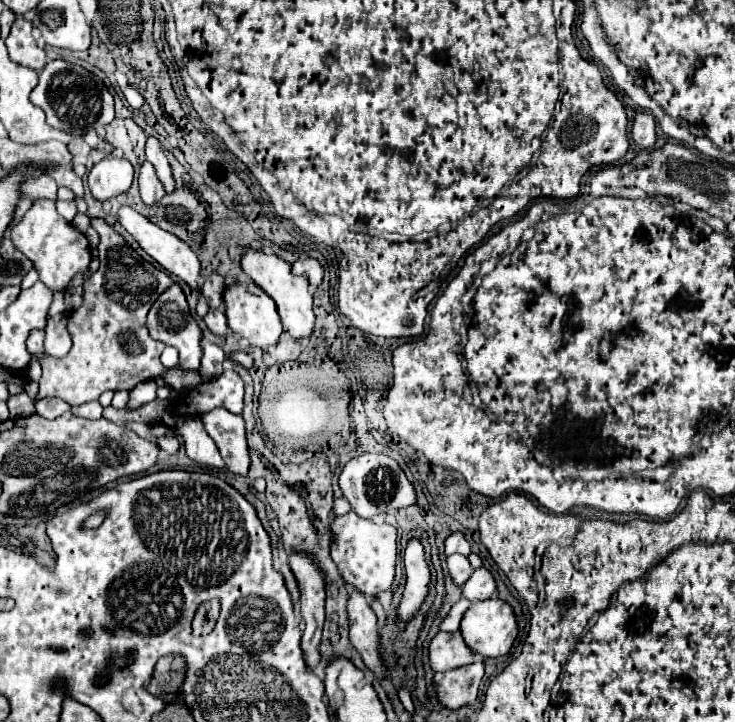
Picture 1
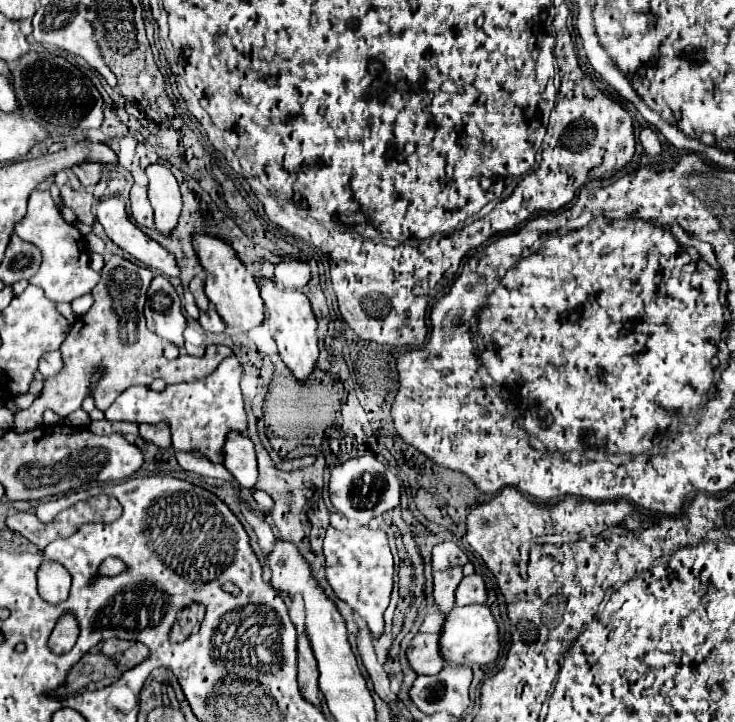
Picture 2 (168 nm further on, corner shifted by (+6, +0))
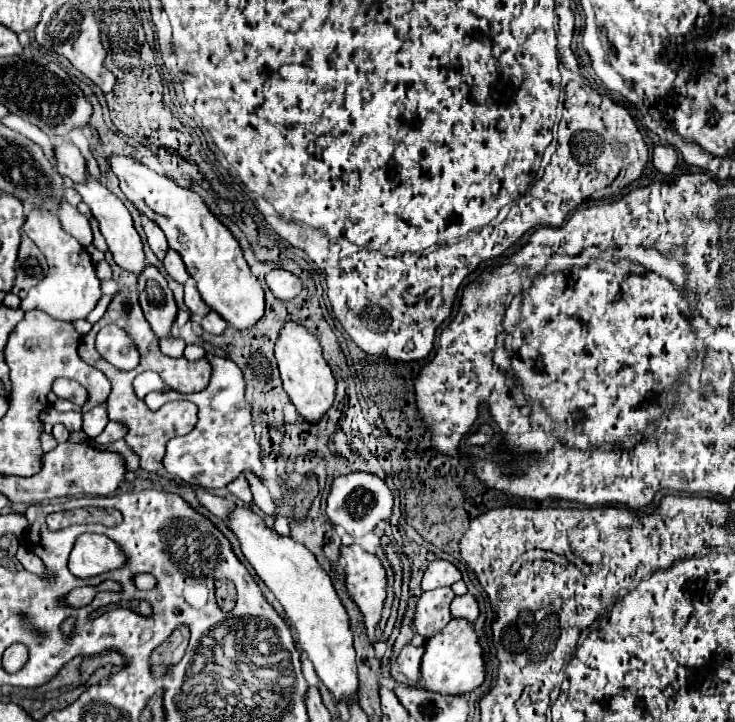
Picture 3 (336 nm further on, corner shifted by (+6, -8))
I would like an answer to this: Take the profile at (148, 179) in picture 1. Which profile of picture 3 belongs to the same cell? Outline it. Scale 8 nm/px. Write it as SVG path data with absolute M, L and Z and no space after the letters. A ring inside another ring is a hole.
M142 220L142 228L146 232L146 238L148 238L148 244L150 248L154 250L154 254L164 260L164 254L166 254L166 248L168 248L168 242L166 242L166 236L164 232L158 228L158 224L154 220Z

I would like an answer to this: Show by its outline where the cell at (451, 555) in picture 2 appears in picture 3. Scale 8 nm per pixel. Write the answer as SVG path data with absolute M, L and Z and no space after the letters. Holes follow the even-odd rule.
M434 560L428 564L424 578L422 578L422 590L434 590L440 586L452 586L462 578L460 570L448 562L448 560Z

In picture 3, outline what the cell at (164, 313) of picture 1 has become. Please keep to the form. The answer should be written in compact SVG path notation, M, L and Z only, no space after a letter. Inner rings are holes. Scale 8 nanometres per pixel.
M148 264L146 270L140 274L138 292L140 292L140 306L154 334L158 338L170 338L178 308L172 290L168 288L164 276L156 270L156 266Z

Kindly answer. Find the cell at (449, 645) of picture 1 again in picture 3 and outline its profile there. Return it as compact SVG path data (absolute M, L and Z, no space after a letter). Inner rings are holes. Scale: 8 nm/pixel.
M412 644L404 646L400 656L398 656L398 666L400 666L400 672L410 680L410 682L418 682L420 680L420 660L422 660L422 654L424 654L424 648L416 648Z

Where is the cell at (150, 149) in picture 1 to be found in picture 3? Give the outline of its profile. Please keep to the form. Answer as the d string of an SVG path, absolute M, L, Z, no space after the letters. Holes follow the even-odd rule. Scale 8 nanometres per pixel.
M168 248L168 256L162 260L162 264L164 264L166 272L168 272L176 282L186 284L186 280L188 280L188 272L186 272L186 266L184 266L184 262L180 260L180 254L178 254L176 250Z

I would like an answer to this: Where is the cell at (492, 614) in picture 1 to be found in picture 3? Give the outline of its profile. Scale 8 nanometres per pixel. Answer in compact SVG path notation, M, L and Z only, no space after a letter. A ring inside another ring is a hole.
M454 618L442 632L428 638L424 648L426 652L422 656L422 678L418 682L420 686L440 694L464 694L468 690L478 688L484 682L484 650L478 642L474 624L468 624L468 620Z

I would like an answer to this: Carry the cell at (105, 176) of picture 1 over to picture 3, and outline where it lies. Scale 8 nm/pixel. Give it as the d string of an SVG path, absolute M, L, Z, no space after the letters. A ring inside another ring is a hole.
M62 142L56 146L56 168L62 176L68 176L74 184L82 184L88 174L84 156L70 142Z

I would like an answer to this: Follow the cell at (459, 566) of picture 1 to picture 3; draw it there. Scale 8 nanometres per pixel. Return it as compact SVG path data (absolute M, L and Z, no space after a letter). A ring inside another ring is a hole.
M436 588L430 592L424 592L418 600L418 608L414 614L414 626L418 634L432 638L436 636L450 620L450 602L454 600L452 588Z

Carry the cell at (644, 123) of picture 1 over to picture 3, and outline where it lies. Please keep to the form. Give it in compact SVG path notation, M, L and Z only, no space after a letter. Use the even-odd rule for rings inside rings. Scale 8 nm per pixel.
M656 146L652 152L652 164L658 172L670 174L676 166L676 150L672 146Z

